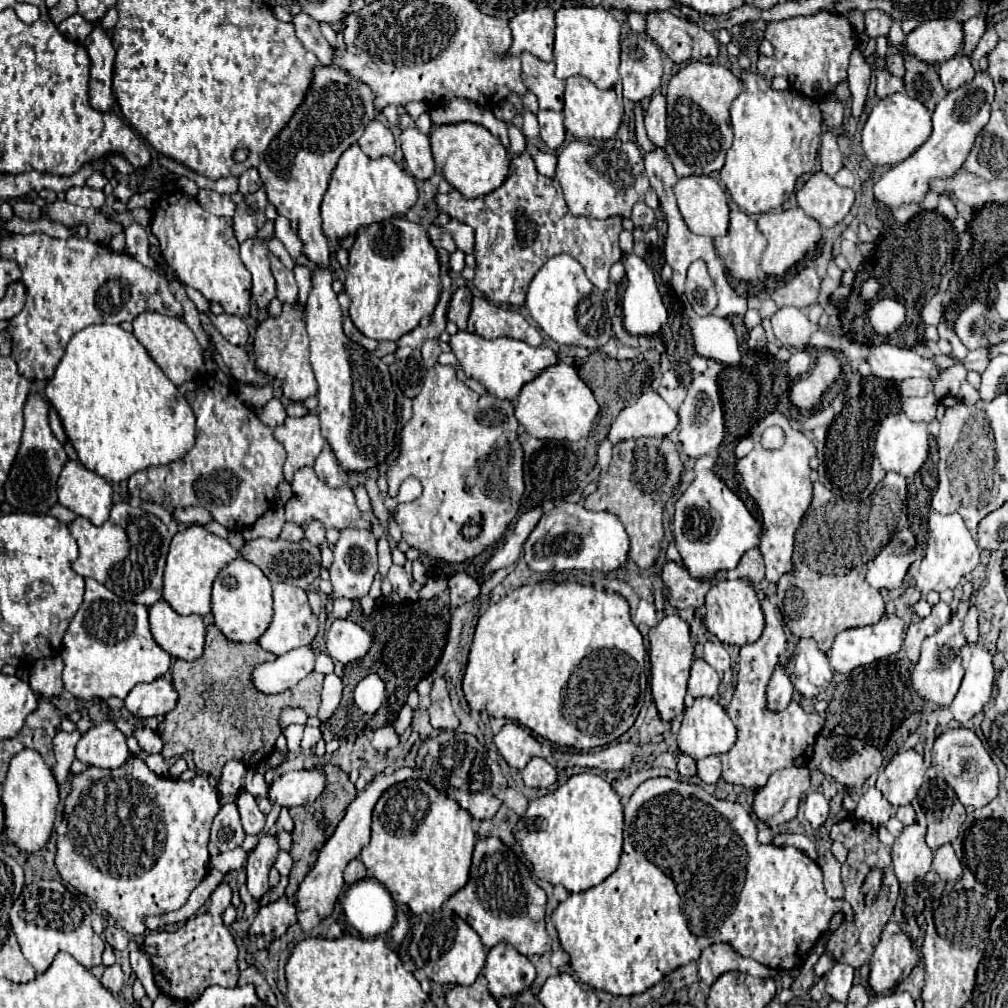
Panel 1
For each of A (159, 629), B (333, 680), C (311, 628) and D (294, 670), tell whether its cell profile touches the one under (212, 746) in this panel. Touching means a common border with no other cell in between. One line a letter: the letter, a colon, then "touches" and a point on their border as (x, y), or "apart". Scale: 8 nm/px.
A: touches (200, 654)
B: touches (320, 694)
C: touches (266, 649)
D: touches (275, 693)

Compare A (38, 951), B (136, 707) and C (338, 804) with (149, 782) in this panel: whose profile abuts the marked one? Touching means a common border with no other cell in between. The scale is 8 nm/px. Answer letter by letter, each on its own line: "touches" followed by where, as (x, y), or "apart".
A: touches (78, 892)
B: apart
C: apart

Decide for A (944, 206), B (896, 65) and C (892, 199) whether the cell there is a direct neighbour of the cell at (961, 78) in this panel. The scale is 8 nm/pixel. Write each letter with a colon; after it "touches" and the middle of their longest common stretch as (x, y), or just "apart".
A: apart
B: apart
C: touches (964, 84)

